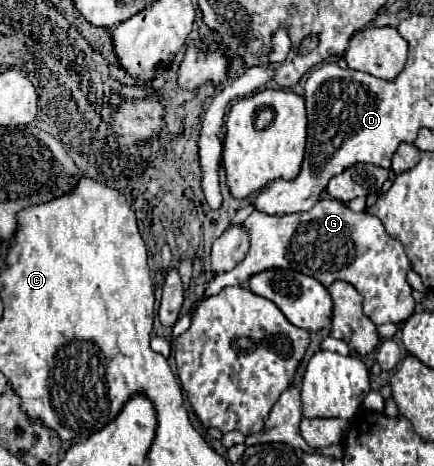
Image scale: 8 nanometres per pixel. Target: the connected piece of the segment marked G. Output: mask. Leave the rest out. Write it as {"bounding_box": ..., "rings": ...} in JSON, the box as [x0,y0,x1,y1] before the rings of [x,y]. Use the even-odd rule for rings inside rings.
{"bounding_box":[205,199,415,323],"rings":[[[321,199],[311,211],[291,215],[267,215],[253,211],[245,227],[251,235],[251,249],[247,257],[231,271],[215,275],[205,297],[217,295],[227,285],[245,285],[249,275],[265,269],[295,269],[313,275],[325,287],[331,281],[347,281],[363,295],[363,313],[375,323],[403,323],[415,309],[411,285],[407,283],[409,259],[401,241],[391,237],[383,223],[369,213],[353,213],[337,199]]]}

